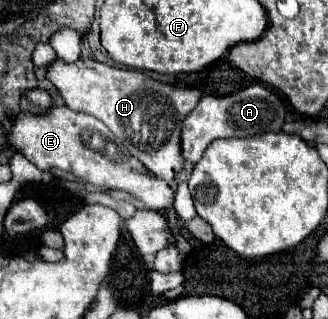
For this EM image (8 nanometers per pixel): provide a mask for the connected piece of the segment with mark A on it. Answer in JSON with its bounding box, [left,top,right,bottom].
[181,84,285,164]

